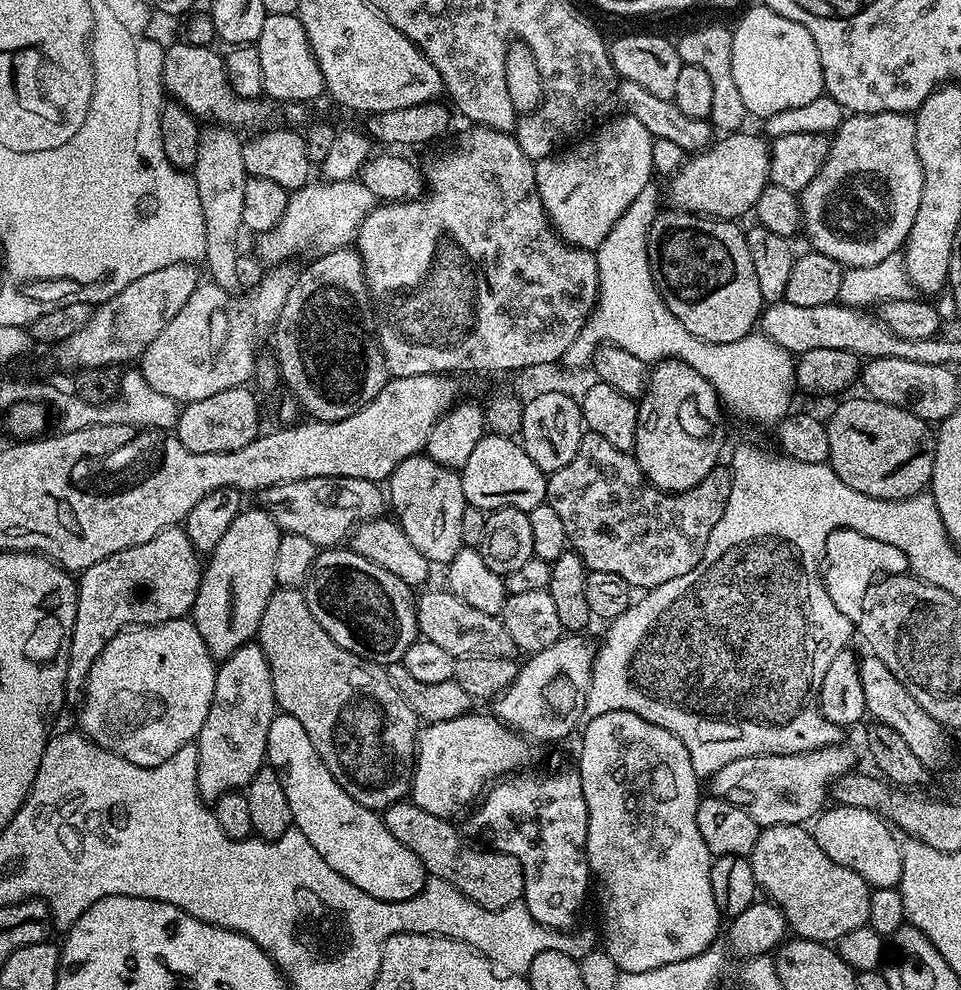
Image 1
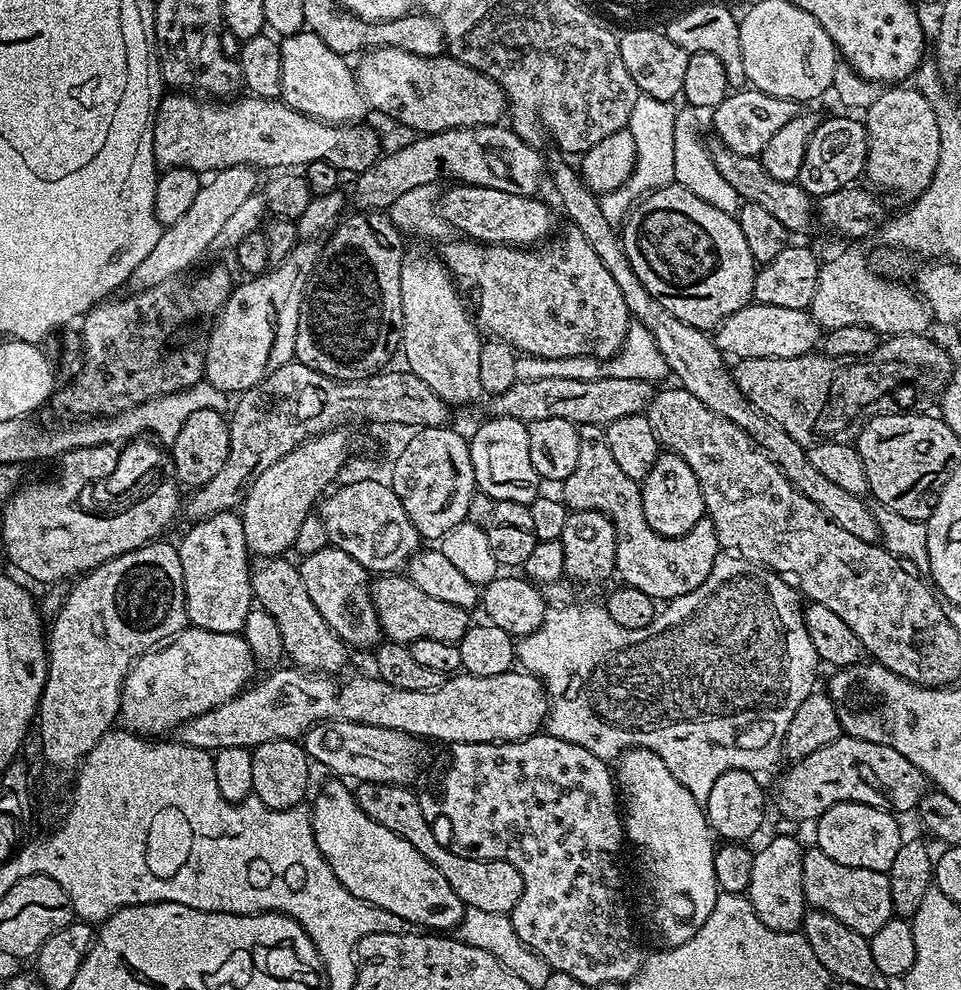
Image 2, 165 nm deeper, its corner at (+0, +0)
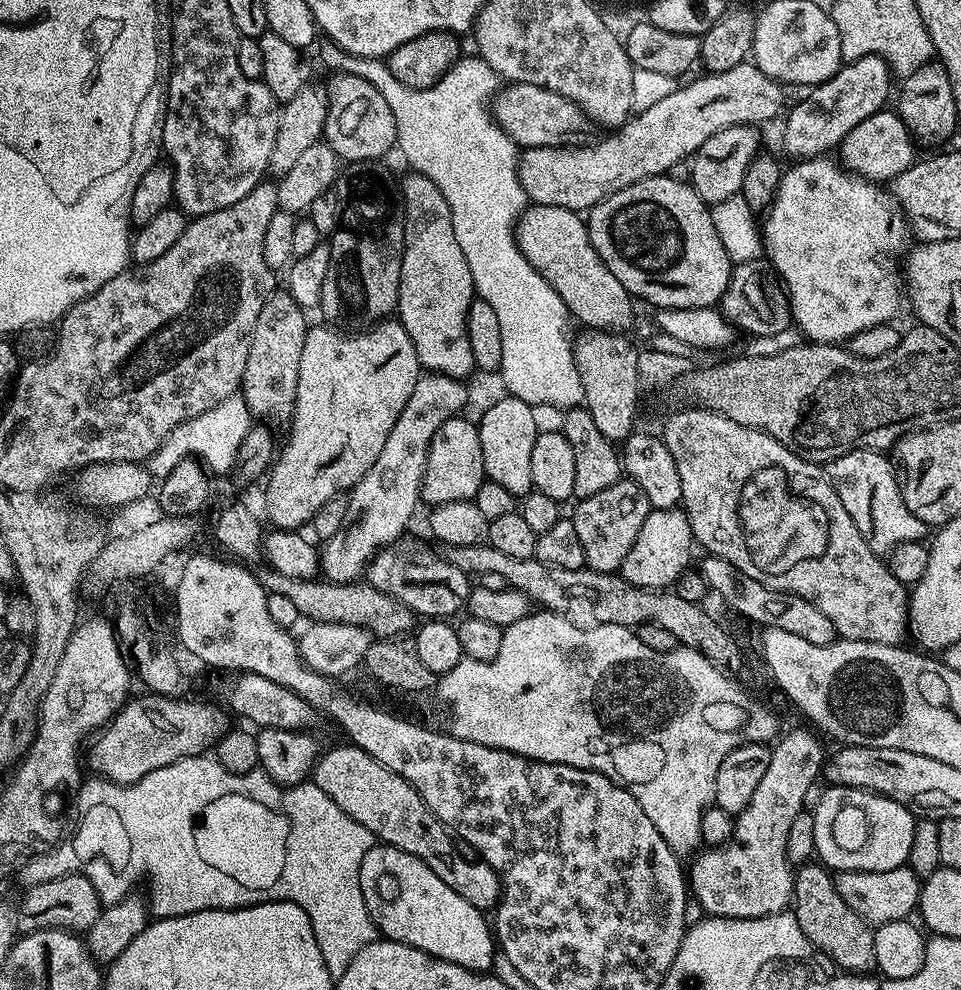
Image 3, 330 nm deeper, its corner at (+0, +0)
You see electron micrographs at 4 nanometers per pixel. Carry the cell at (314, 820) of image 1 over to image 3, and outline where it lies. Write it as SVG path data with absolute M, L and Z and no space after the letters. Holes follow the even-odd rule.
M373 843L360 863L360 889L366 902L366 910L376 923L377 933L385 940L402 942L406 946L414 946L434 958L442 958L446 962L454 962L471 972L487 973L496 963L498 945L494 939L493 929L481 909L470 906L462 894L454 894L426 862L414 858L414 854L406 854L406 850L398 850L389 844Z

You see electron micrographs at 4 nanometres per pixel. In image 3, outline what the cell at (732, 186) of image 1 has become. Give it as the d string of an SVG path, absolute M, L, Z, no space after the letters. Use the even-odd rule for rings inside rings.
M864 56L857 60L847 61L826 82L815 85L812 92L805 100L800 100L796 105L789 107L786 112L788 121L784 124L784 148L792 158L813 160L816 156L827 156L833 150L839 149L840 143L858 126L858 122L866 122L874 113L881 111L888 100L888 91L894 88L894 76L887 62L880 56Z

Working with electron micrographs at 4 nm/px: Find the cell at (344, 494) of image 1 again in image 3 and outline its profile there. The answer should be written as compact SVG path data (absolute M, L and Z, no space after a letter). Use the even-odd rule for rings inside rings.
M401 539L377 552L366 569L367 579L394 599L406 602L417 617L452 618L459 608L461 611L465 607L470 591L470 577L443 555L435 556L430 549L408 539Z

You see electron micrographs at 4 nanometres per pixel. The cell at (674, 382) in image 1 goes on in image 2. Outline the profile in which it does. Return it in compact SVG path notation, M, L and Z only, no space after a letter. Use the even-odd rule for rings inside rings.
M664 450L640 484L642 510L646 522L659 536L685 536L699 520L705 519L704 499L694 478L694 470L678 454Z

